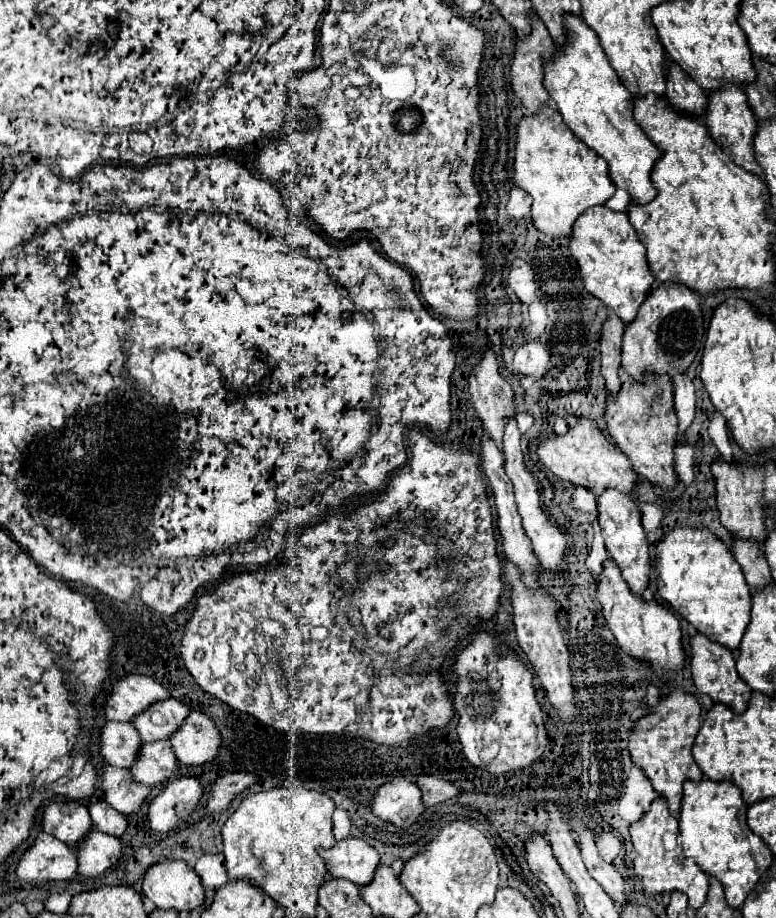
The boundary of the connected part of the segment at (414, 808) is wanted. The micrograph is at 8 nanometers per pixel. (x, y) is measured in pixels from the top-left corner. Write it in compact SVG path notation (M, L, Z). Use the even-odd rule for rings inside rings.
M398 775L392 781L380 785L370 807L380 819L396 825L414 823L424 811L420 789L406 775Z

